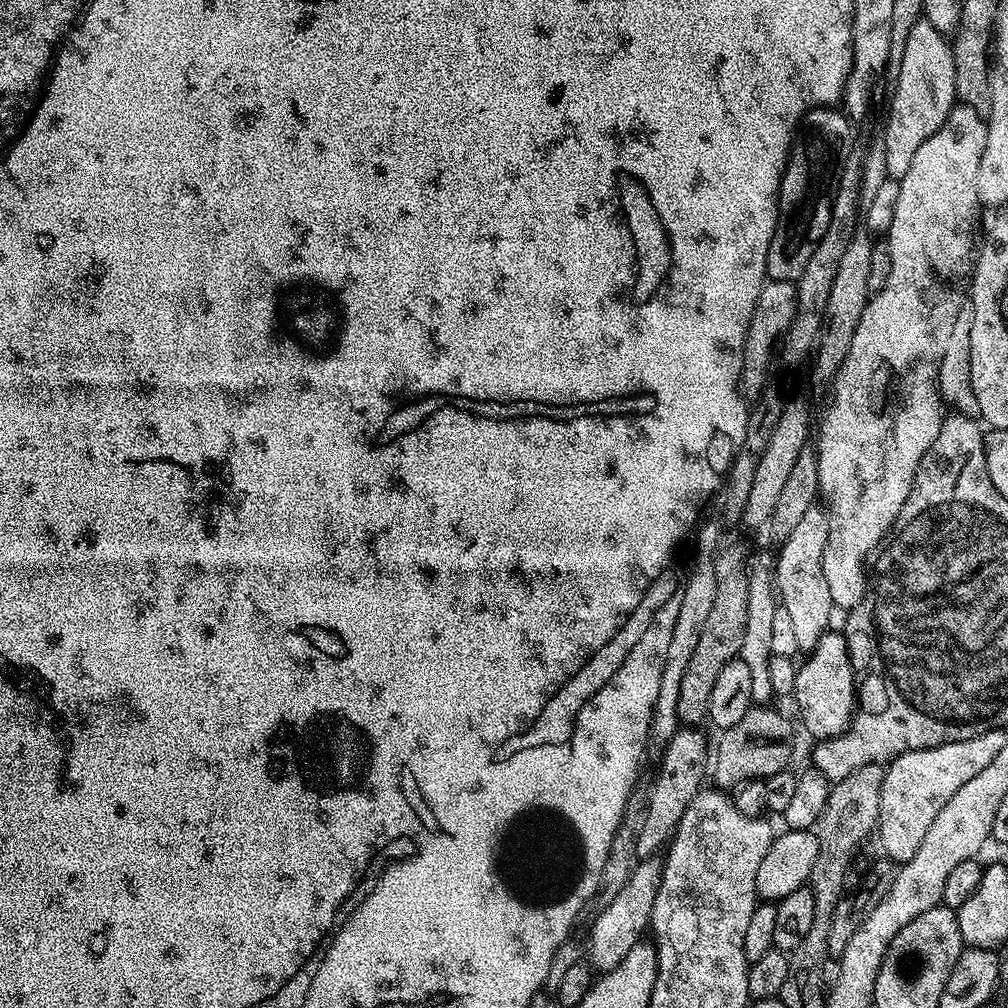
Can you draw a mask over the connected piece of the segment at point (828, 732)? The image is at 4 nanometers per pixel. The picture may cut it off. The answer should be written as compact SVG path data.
M829 630L818 638L812 651L803 657L802 663L796 669L794 682L794 701L800 711L800 720L804 728L813 736L813 741L823 742L841 736L852 725L852 714L856 710L856 694L858 684L848 657L848 640L843 631Z

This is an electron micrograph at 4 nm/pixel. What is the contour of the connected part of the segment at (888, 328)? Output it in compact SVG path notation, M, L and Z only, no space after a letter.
M957 103L956 107L953 108L952 113L946 118L946 122L942 122L942 126L938 130L938 134L934 134L934 138L926 138L926 142L922 142L922 147L919 148L918 154L914 154L914 163L910 166L910 170L906 170L906 174L899 177L900 189L898 190L898 202L894 207L894 218L893 224L890 226L886 233L886 243L889 250L889 256L893 259L893 266L891 267L890 276L886 281L886 286L881 292L875 293L869 299L866 310L862 310L862 322L858 322L858 330L854 330L854 342L850 342L850 354L846 354L846 362L842 362L842 370L838 370L835 380L830 385L830 391L832 391L832 405L828 408L828 413L824 416L824 421L820 424L820 441L814 444L816 450L816 457L818 458L818 482L820 483L820 496L823 499L828 499L826 503L826 511L831 519L832 525L830 526L830 534L828 535L828 541L824 547L824 557L822 558L822 570L826 574L826 583L830 585L830 598L832 599L833 605L837 609L844 608L843 610L850 610L854 606L858 606L858 602L862 602L864 592L867 590L870 583L869 577L866 575L866 568L864 572L863 564L864 559L867 558L868 552L875 553L877 549L881 547L882 541L891 533L892 526L895 524L898 514L902 510L902 506L906 506L906 498L910 494L912 489L912 483L916 477L916 471L918 466L922 462L922 458L926 454L926 450L930 450L930 446L934 446L934 438L938 438L938 430L942 426L944 417L946 415L945 409L942 407L942 401L940 399L940 387L938 386L938 366L942 362L942 354L946 354L946 342L950 342L950 333L954 331L954 318L958 318L958 310L962 306L962 302L966 299L966 292L960 287L965 287L966 281L969 279L970 273L974 268L974 248L972 252L972 243L976 240L976 219L980 216L982 211L982 205L978 198L978 162L982 162L982 150L986 150L986 134L988 133L988 121L985 117L978 114L978 110L970 110L970 106L965 104Z

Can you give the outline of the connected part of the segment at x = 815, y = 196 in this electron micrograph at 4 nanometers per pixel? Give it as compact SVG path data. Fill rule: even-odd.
M839 107L812 108L800 119L780 183L780 217L768 251L768 280L795 281L806 270L814 246L830 226L832 198L852 152L853 121Z

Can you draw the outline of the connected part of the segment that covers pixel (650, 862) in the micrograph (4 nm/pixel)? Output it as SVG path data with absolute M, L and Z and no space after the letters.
M644 858L633 867L628 876L626 886L618 890L614 902L606 906L606 910L595 913L592 929L586 932L586 956L593 969L603 974L616 968L636 944L645 939L649 931L650 914L654 908L654 894L658 894L660 885L660 870L662 864L656 858Z

